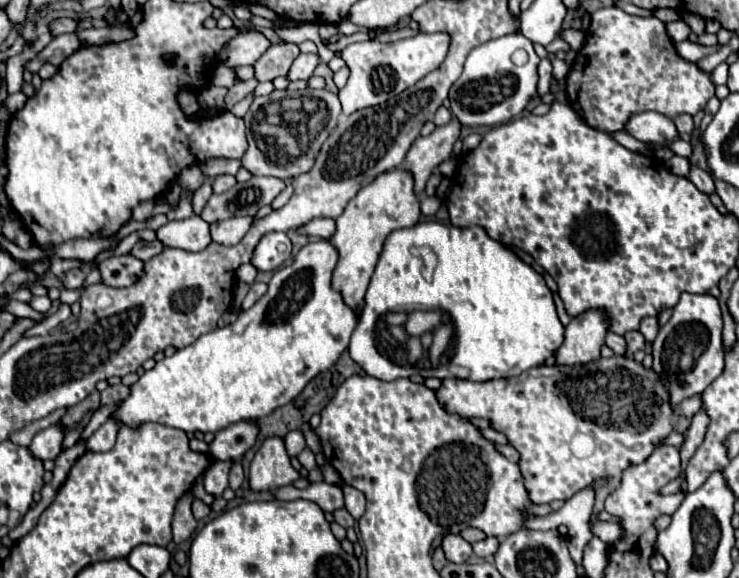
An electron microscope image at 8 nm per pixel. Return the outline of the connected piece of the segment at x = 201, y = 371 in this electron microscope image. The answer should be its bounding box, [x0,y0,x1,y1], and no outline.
[111,240,357,434]

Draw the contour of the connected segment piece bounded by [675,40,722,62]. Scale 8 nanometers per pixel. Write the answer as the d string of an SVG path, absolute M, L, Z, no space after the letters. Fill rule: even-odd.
M689 40L677 43L675 44L675 47L681 57L692 62L696 62L697 60L708 56L709 54L713 54L722 48L719 44L712 47L706 47Z

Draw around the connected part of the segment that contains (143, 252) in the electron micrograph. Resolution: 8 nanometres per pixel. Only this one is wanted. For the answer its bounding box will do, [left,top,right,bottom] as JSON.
[129,240,161,262]

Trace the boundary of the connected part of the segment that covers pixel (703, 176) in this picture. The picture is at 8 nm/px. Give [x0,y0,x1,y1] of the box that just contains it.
[689,166,715,196]

